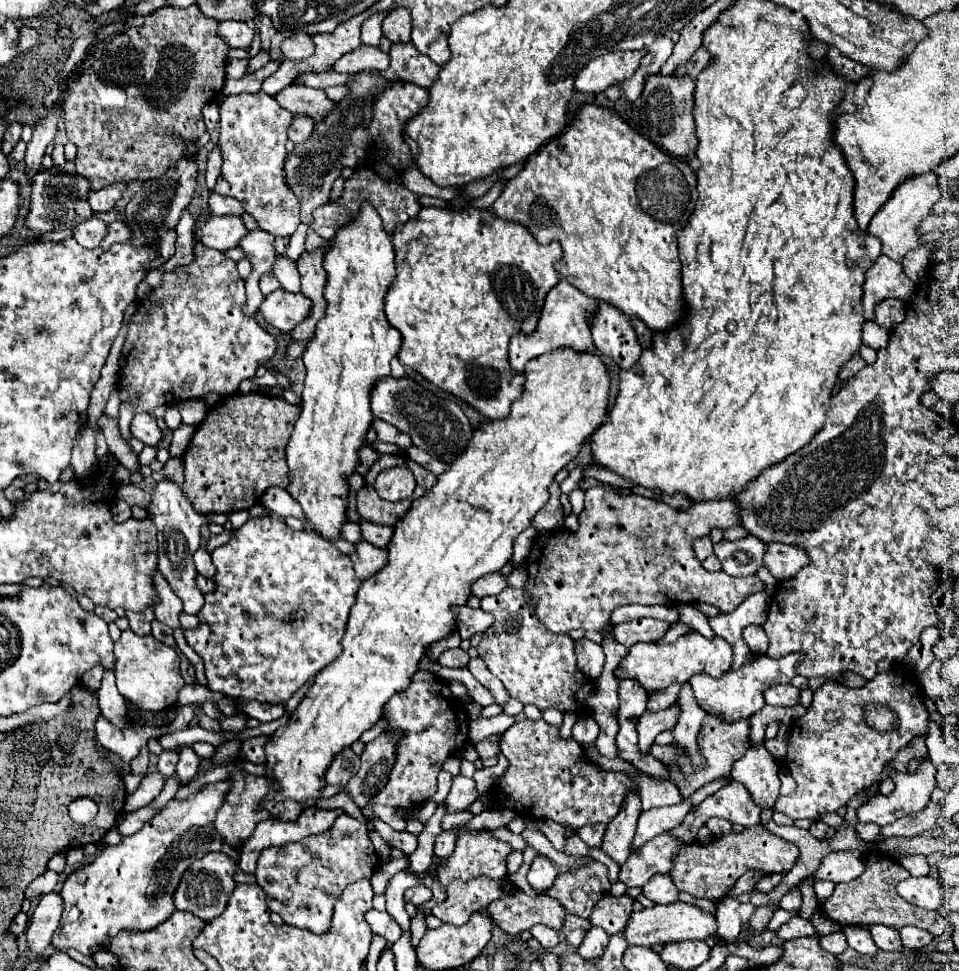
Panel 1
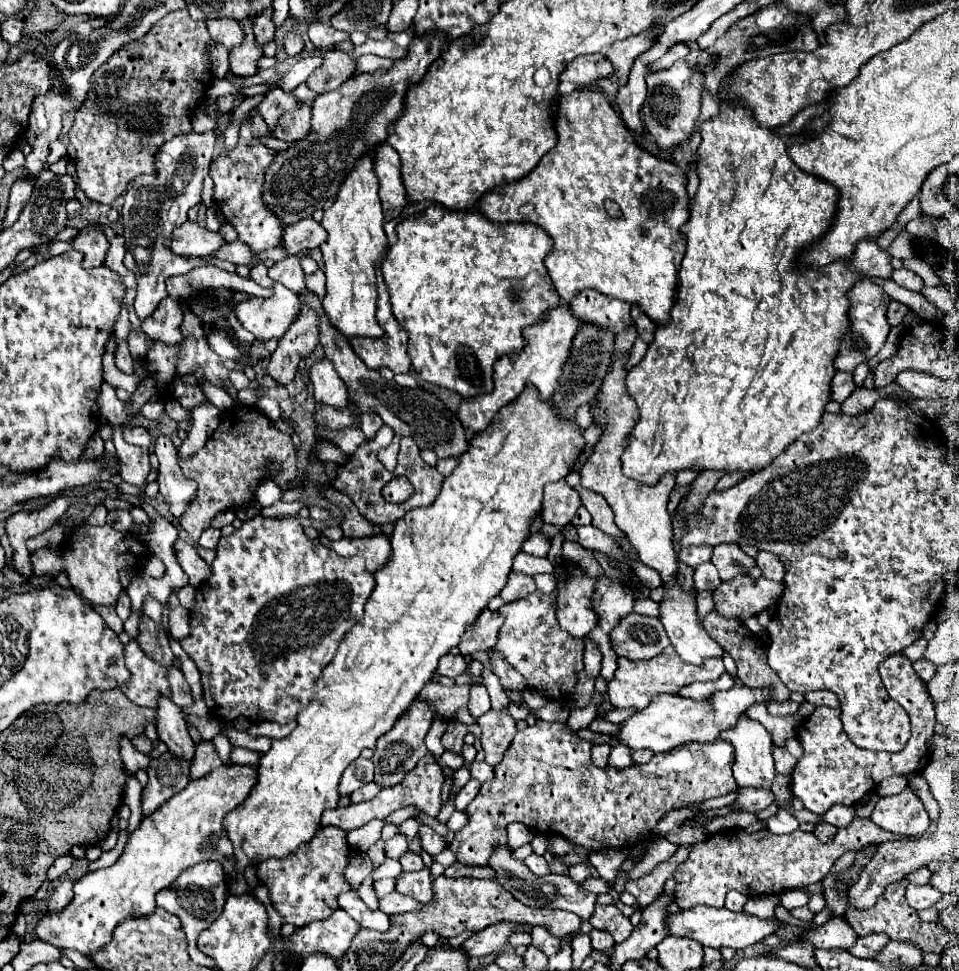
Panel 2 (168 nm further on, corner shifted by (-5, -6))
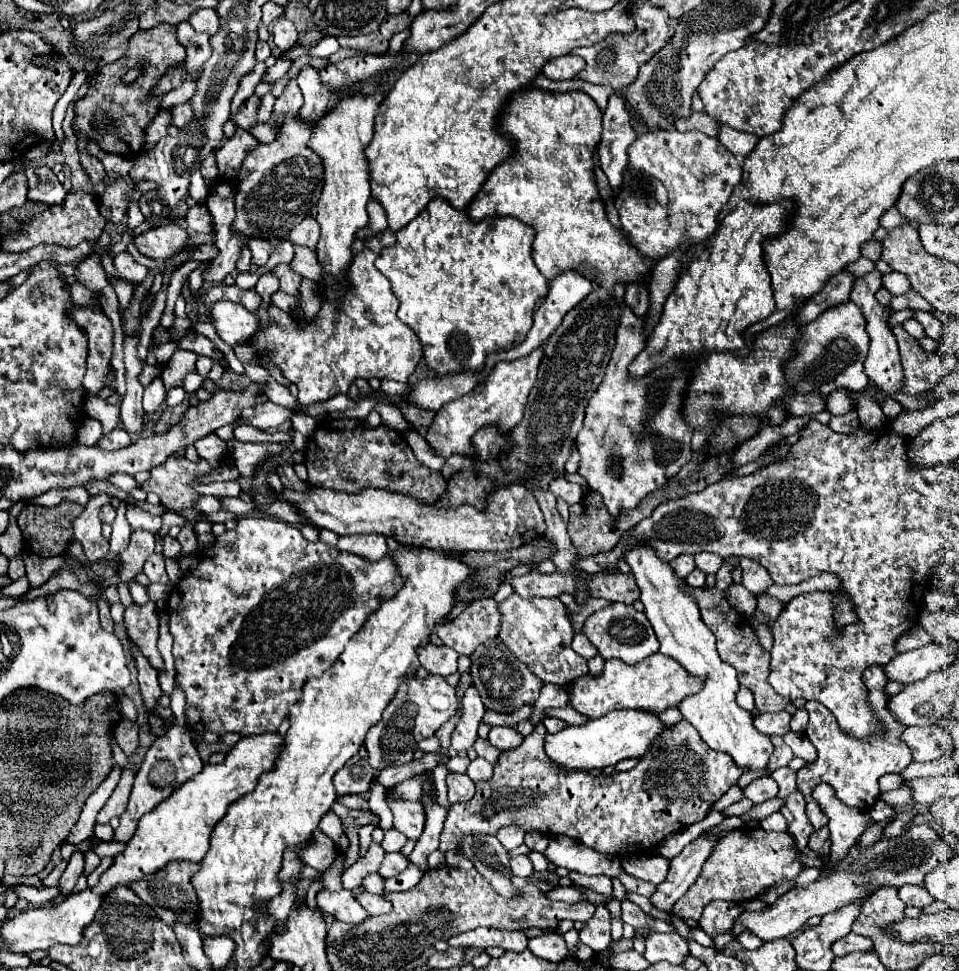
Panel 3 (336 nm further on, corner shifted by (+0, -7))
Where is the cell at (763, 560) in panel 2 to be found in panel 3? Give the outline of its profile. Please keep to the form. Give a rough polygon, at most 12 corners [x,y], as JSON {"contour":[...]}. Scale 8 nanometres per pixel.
{"contour":[[743,557],[743,585],[759,595],[773,585],[769,571]]}

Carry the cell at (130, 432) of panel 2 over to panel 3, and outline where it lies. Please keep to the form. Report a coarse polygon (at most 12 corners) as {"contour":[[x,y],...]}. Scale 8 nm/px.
{"contour":[[115,427],[97,443],[107,451],[131,445],[131,435]]}

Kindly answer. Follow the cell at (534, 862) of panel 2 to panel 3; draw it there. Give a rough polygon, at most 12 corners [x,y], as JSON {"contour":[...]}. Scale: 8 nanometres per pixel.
{"contour":[[527,855],[511,859],[513,875],[535,873]]}

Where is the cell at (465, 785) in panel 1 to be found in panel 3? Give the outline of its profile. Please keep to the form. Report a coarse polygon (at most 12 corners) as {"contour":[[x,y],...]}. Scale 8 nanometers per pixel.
{"contour":[[447,775],[449,801],[463,803],[475,795],[469,775]]}

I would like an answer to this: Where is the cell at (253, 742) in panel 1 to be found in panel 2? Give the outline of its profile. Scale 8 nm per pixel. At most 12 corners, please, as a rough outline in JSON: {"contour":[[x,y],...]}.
{"contour":[[232,748],[228,760],[232,764],[258,766],[260,752]]}

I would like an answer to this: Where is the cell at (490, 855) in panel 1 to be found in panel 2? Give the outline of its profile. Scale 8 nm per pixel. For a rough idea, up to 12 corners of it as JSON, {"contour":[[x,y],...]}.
{"contour":[[542,722],[514,736],[452,840],[486,866],[522,822],[630,848],[664,814],[738,788],[734,748],[600,768]]}

